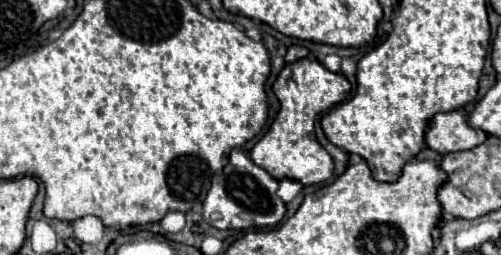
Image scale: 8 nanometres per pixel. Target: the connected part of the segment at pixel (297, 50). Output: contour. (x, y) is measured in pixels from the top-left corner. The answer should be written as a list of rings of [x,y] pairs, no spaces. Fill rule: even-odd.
[[[294,44],[288,48],[288,54],[286,54],[286,63],[296,62],[302,58],[306,58],[310,54],[308,48],[300,46],[300,44]]]

